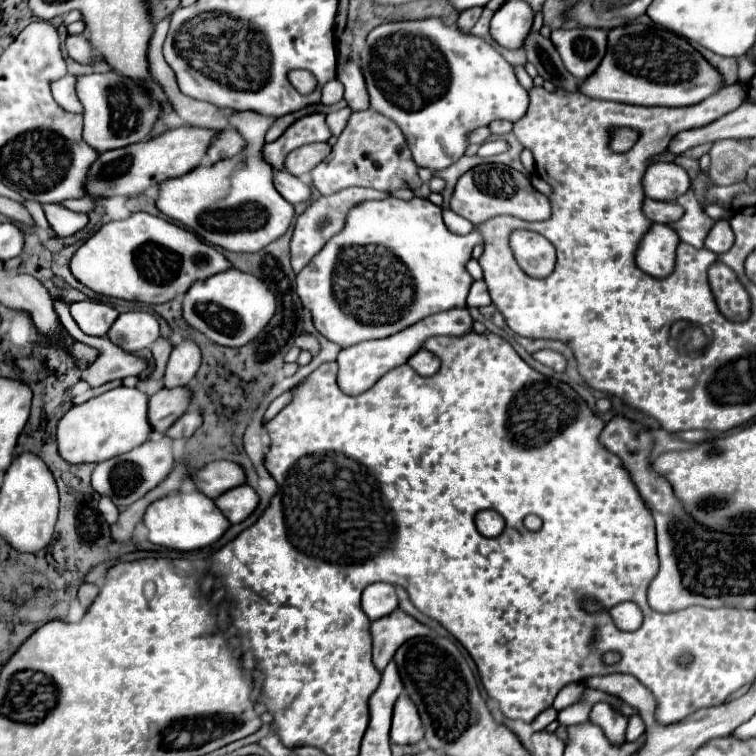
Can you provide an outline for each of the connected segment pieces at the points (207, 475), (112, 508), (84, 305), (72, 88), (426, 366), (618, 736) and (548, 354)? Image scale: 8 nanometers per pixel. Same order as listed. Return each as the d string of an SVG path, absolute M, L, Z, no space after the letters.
M212 461L206 467L198 469L192 481L202 493L216 499L218 495L230 491L230 487L246 483L246 473L242 465L234 461Z
M102 495L102 497L100 497L100 503L98 503L98 509L100 509L102 517L104 517L110 525L118 519L118 507L112 503L112 499L110 499L110 497Z
M80 301L70 305L70 313L78 327L86 335L104 337L106 331L112 327L114 319L118 317L118 311L112 305L98 303L98 301Z
M66 75L52 83L52 95L60 107L64 107L70 113L82 113L82 103L76 95L76 77Z
M420 349L416 355L412 355L408 365L414 367L414 371L424 375L424 377L436 375L440 371L440 359L434 357L432 351L426 351L426 349Z
M606 701L596 703L590 711L590 721L600 725L612 743L624 743L624 731L628 725L628 717L614 705Z
M548 349L538 351L538 353L534 353L534 359L544 363L546 367L558 371L558 373L562 373L566 369L566 359L560 353L556 353L556 351L548 351Z

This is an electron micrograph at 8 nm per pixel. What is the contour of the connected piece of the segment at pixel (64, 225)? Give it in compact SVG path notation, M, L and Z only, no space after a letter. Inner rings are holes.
M44 203L42 209L46 213L48 223L58 233L58 237L74 235L76 231L80 231L80 229L84 229L88 225L88 215L86 213L76 213L76 211L70 211L68 207L54 205L54 203L52 205Z

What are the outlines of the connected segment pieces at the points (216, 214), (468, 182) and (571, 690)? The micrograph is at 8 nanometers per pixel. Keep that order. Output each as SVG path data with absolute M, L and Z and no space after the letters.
M220 109L220 113L228 119L230 127L234 127L246 139L246 147L238 155L234 155L234 159L224 159L224 161L212 163L212 165L200 165L186 175L166 179L164 183L160 183L160 195L158 195L156 207L166 217L180 221L186 229L194 231L202 241L206 241L210 245L218 245L218 247L224 247L224 249L236 251L236 253L256 253L262 247L266 247L268 243L272 243L274 239L278 239L280 235L284 235L294 217L294 205L288 203L286 199L282 199L282 195L278 195L278 191L274 187L276 171L264 159L264 153L262 153L262 149L266 145L264 135L266 135L268 127L274 123L274 119L254 113L254 111Z
M484 163L466 171L450 197L450 209L474 225L484 223L494 215L516 215L524 221L544 221L550 217L550 199L536 191L528 177L502 163Z
M570 683L570 685L566 685L566 687L556 695L556 699L554 699L556 711L572 705L572 703L580 697L582 691L584 691L584 685L582 685L582 683Z

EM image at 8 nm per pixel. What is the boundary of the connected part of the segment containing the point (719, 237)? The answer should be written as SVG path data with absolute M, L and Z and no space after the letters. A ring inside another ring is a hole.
M726 219L716 221L714 227L710 229L706 241L704 241L706 249L710 249L710 251L714 251L714 253L724 253L724 251L728 251L728 249L732 247L732 243L734 243L734 233L732 233L730 223L728 223Z

